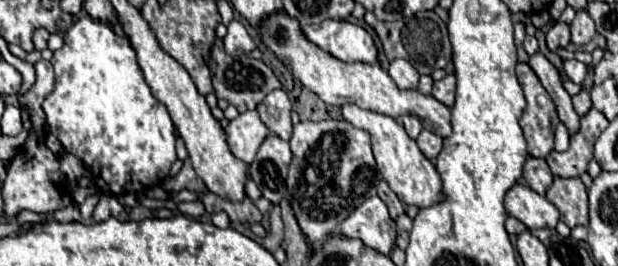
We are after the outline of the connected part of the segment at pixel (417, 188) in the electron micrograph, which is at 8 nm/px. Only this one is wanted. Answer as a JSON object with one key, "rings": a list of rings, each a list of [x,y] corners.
{"rings":[[[345,104],[341,108],[341,112],[343,112],[343,118],[349,124],[369,132],[373,156],[375,156],[375,162],[377,162],[377,170],[381,172],[383,180],[399,196],[401,202],[415,204],[415,206],[423,208],[423,206],[437,204],[443,198],[441,180],[439,180],[439,174],[435,172],[435,166],[421,154],[421,150],[417,148],[417,142],[411,140],[407,136],[407,132],[403,132],[403,126],[397,124],[395,118],[357,108],[355,104]]]}

